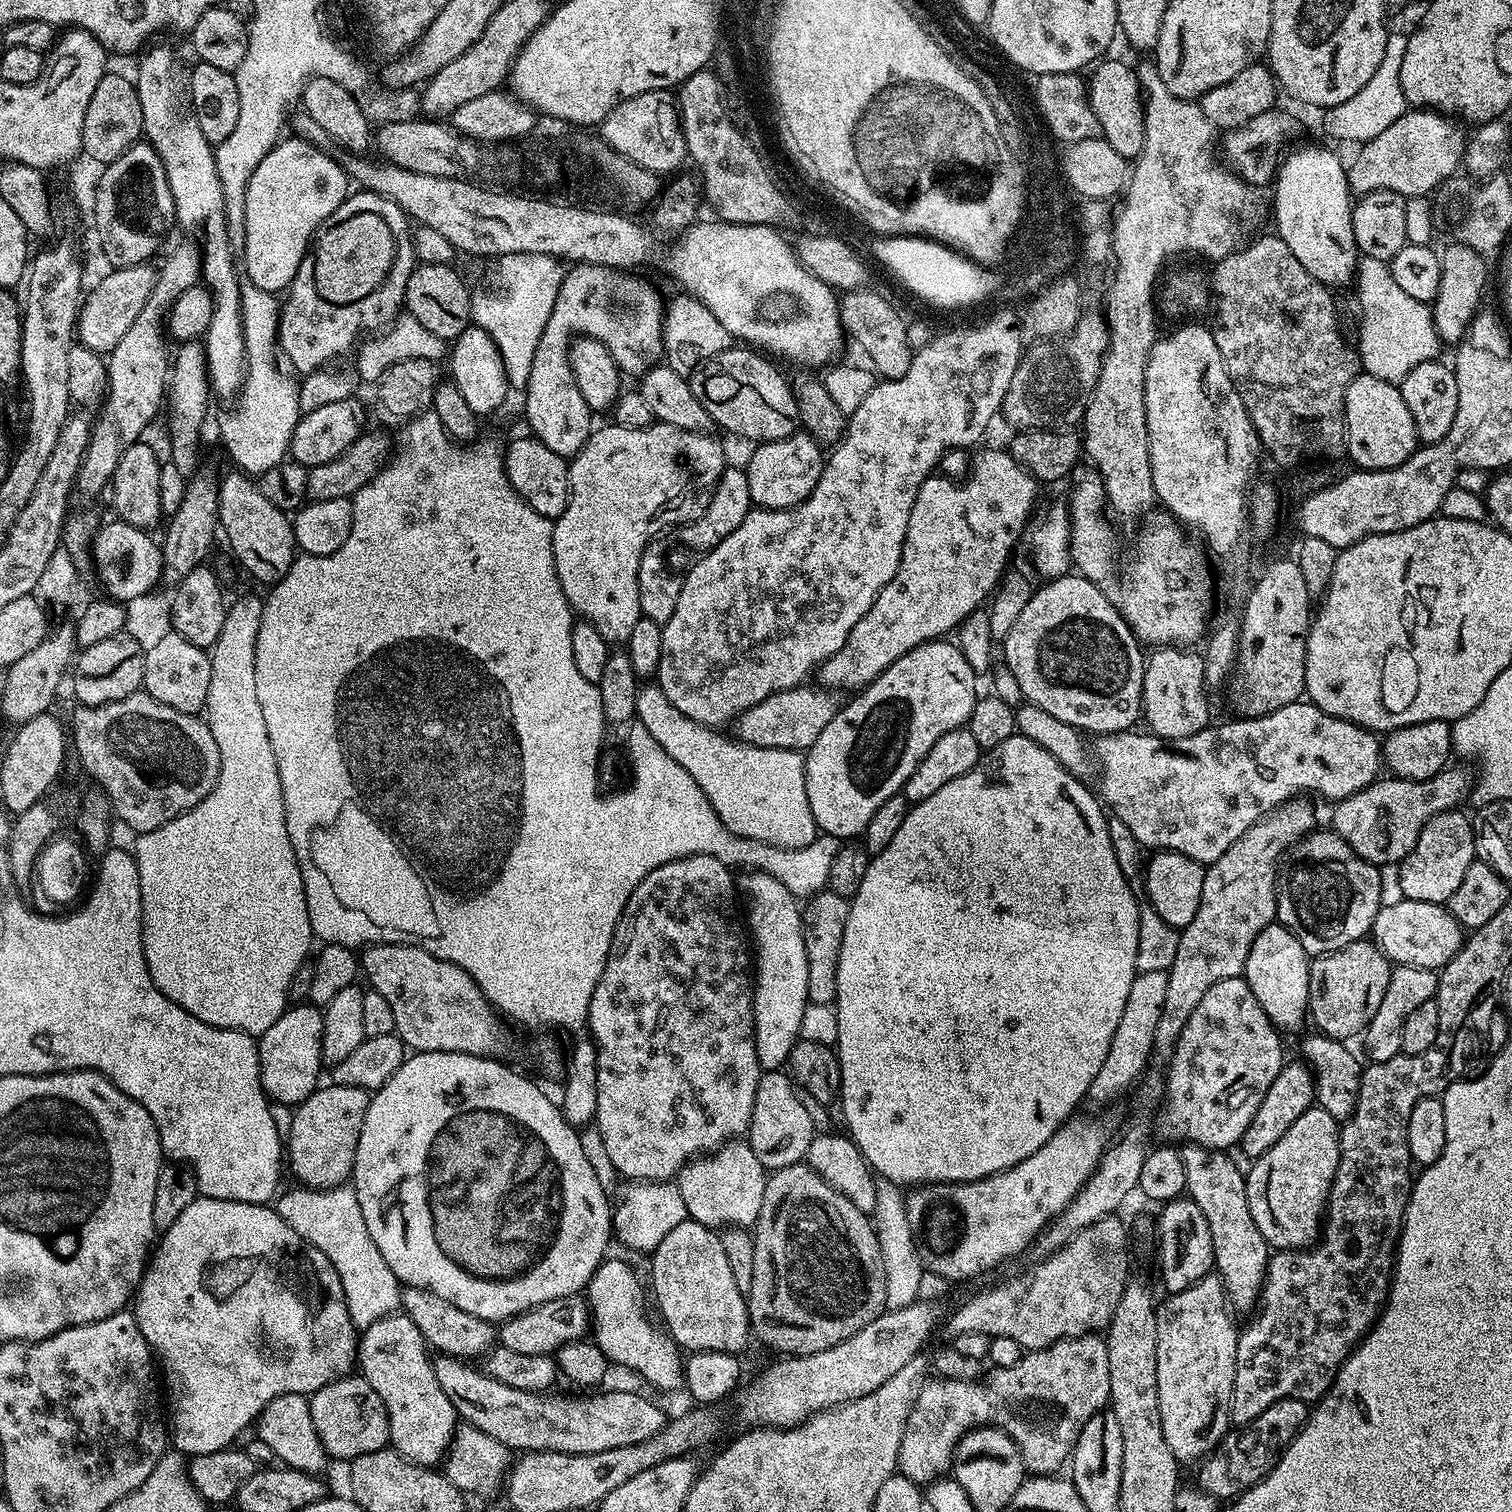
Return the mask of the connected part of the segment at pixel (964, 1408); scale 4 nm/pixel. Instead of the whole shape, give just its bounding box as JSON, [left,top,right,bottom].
[898,1334,1111,1486]

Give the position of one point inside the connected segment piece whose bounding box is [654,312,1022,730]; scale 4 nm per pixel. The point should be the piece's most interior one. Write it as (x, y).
(758, 613)

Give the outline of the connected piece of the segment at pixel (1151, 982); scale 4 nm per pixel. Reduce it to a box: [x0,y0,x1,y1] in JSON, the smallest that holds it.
[1087,972,1167,1104]

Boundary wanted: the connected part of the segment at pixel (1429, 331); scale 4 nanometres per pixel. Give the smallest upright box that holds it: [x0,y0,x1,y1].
[1355,255,1442,382]

